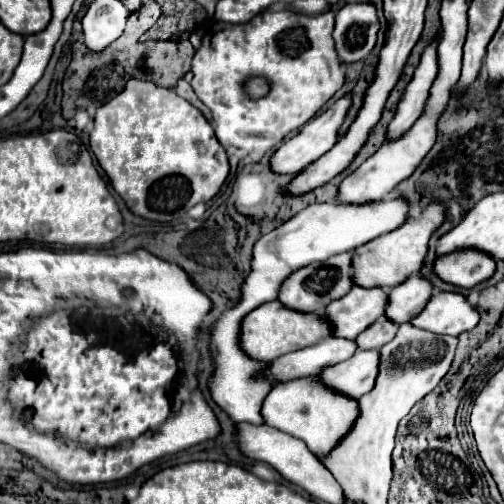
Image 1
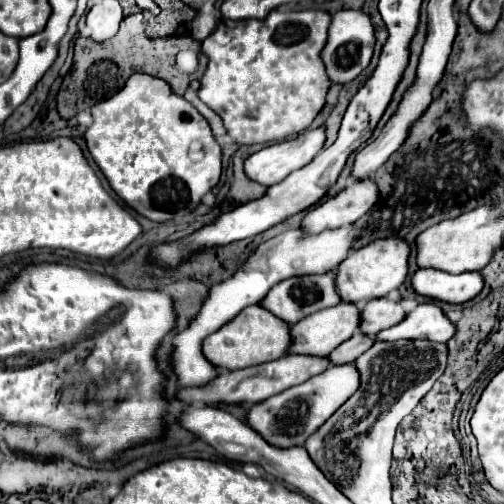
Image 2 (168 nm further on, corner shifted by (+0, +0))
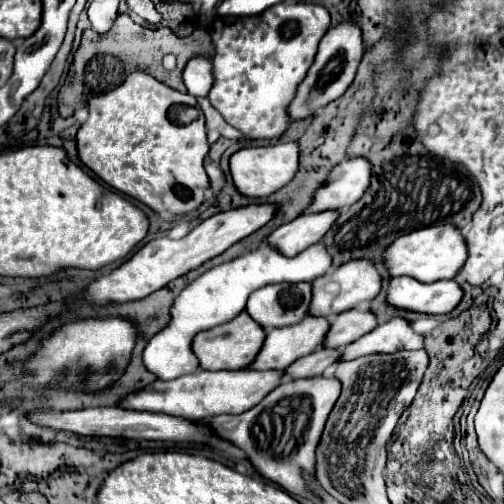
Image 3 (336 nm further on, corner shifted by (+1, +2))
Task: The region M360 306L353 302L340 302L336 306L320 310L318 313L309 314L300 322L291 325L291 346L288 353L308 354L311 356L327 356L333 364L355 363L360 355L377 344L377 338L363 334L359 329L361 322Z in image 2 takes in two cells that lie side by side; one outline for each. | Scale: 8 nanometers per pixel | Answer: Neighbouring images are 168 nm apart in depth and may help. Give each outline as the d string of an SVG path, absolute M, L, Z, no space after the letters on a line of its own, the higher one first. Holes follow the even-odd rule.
M343 301L336 304L336 306L320 310L318 313L309 314L309 317L291 325L291 346L288 353L308 354L316 357L330 355L330 351L334 351L342 342L346 342L346 340L352 338L354 333L360 330L360 313L359 305Z
M359 330L357 333L354 333L352 338L342 342L334 351L330 351L330 355L327 355L327 357L333 364L355 363L357 358L364 354L366 350L369 350L371 346L374 346L374 344L377 344L376 337L363 334Z

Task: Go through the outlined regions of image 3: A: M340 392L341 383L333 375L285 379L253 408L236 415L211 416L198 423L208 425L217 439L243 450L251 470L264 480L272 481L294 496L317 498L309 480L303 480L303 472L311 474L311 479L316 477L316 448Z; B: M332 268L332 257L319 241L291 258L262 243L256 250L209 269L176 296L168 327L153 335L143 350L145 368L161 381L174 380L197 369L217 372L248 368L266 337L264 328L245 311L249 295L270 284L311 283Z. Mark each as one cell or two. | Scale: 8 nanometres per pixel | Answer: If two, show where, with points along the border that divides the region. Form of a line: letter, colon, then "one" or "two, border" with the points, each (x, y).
A: one
B: two, border (244, 311), (223, 323), (218, 323), (199, 331), (192, 338), (190, 349), (200, 368)

